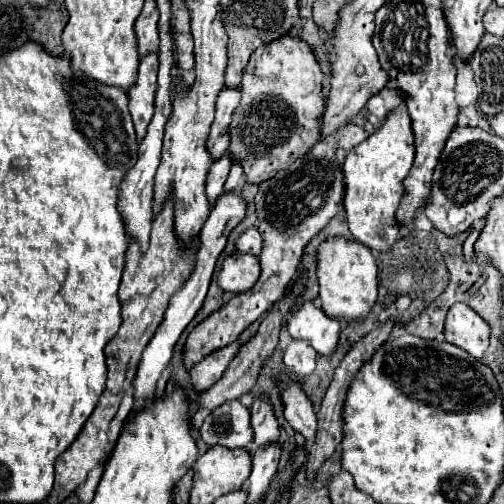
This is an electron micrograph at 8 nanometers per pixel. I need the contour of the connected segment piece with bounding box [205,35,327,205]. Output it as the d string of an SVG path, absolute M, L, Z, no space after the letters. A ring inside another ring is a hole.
M283 35L277 41L261 45L253 51L241 81L241 103L233 111L229 125L231 145L229 151L213 163L207 175L205 195L213 205L223 193L231 161L243 167L247 183L263 183L277 171L287 169L295 159L303 157L321 135L321 115L327 101L323 87L325 75L307 43ZM231 153L231 157L229 157Z

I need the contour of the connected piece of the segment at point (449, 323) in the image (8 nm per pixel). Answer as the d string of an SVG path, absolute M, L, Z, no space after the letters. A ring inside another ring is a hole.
M455 303L445 321L445 341L481 359L489 345L489 325L465 303Z

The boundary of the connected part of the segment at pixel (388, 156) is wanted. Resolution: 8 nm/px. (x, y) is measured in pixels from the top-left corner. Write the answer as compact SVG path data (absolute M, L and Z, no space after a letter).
M405 107L393 109L385 123L371 133L365 141L357 147L349 149L349 155L343 163L343 181L345 181L345 195L343 207L349 223L349 231L357 241L367 245L375 251L387 251L399 233L395 211L403 197L403 179L407 177L413 159L415 159L415 145L413 145L413 129L411 119Z

